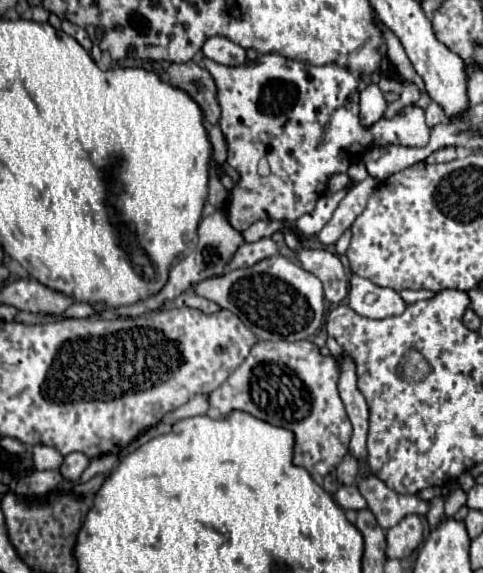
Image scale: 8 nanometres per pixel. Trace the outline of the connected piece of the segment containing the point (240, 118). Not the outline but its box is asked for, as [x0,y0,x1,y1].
[199,54,429,232]

